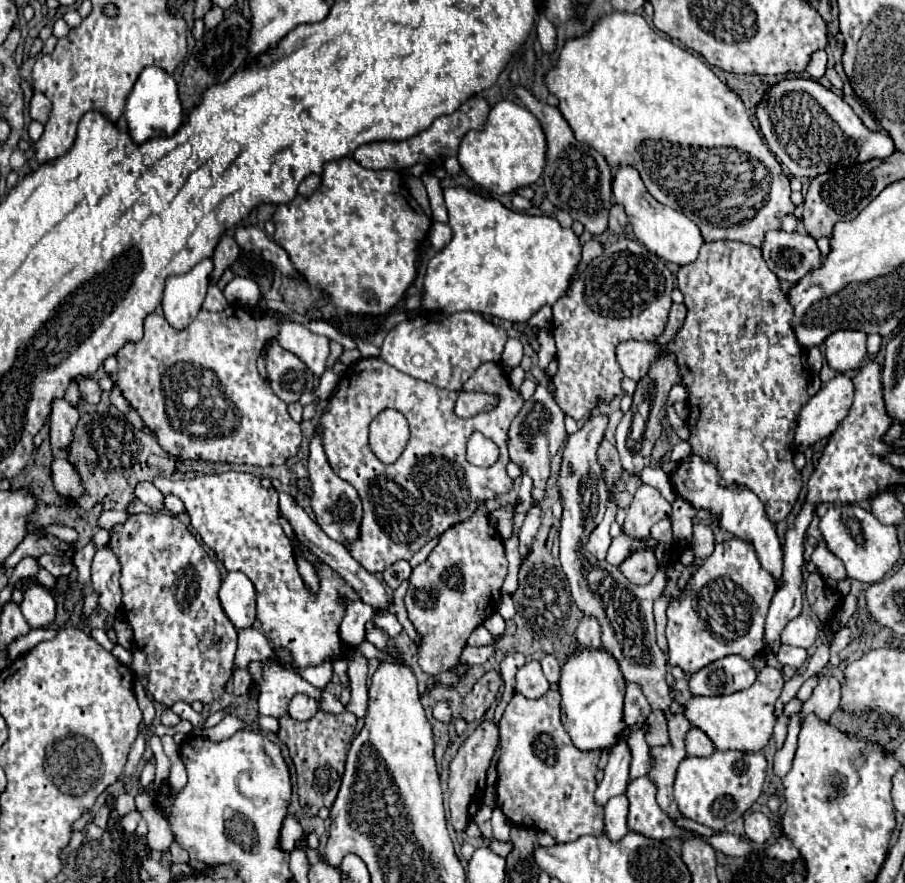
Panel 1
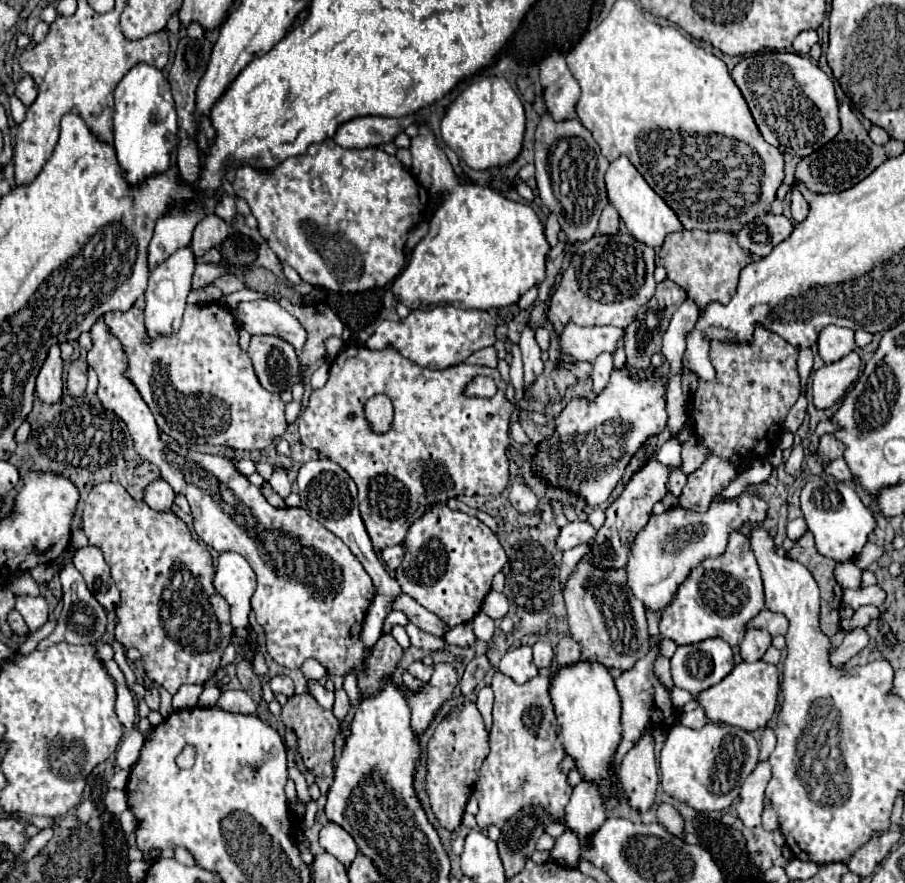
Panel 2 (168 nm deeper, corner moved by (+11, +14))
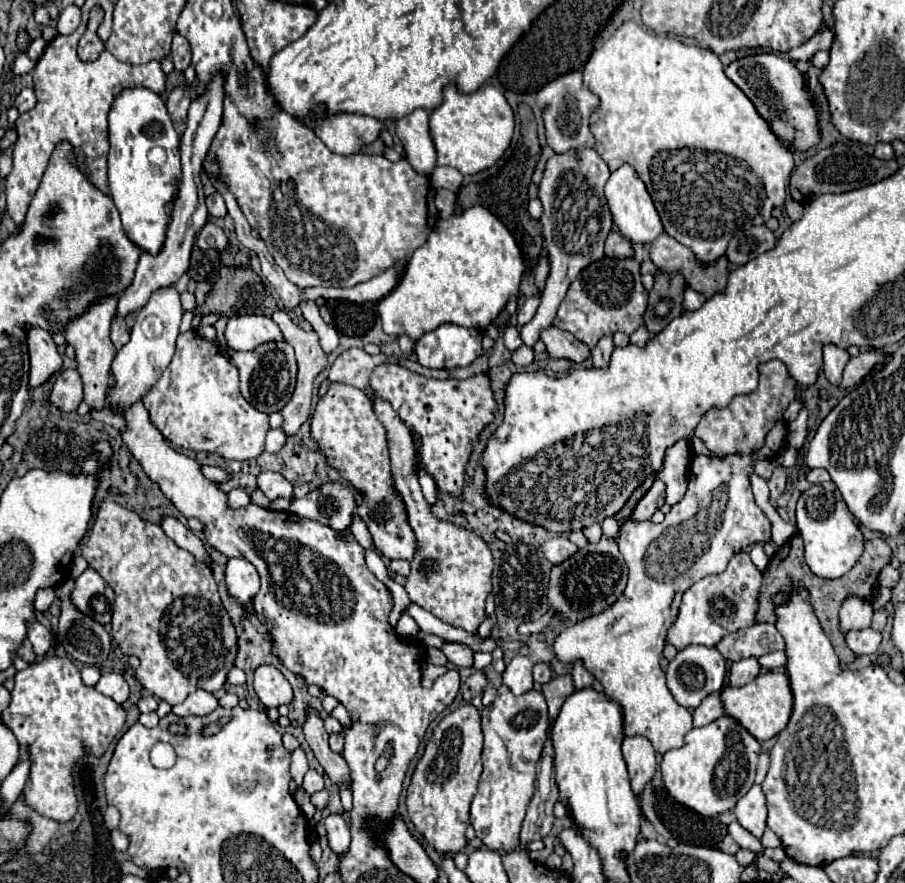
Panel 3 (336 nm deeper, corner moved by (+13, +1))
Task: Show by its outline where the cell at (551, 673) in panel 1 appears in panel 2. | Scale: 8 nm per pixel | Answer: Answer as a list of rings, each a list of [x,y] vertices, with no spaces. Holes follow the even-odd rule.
[[[536,641],[536,643],[532,645],[532,649],[534,649],[534,665],[536,665],[538,669],[550,667],[552,657],[554,657],[554,651],[552,651],[550,643],[546,643],[546,641]]]

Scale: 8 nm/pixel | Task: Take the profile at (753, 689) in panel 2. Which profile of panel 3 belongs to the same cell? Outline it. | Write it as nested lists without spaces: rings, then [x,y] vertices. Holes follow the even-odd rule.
[[[766,672],[756,676],[750,684],[742,688],[732,688],[726,686],[722,690],[722,702],[724,702],[724,712],[732,718],[736,718],[758,742],[770,740],[776,734],[780,734],[792,714],[792,690],[790,690],[790,680],[786,672]]]

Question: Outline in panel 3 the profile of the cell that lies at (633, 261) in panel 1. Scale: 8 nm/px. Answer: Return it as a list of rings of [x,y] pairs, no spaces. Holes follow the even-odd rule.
[[[602,258],[600,262],[594,262],[586,270],[582,270],[582,274],[570,284],[568,294],[562,300],[558,314],[554,318],[554,326],[562,328],[562,330],[570,330],[577,340],[592,347],[605,335],[614,335],[617,332],[632,334],[640,326],[640,322],[642,322],[640,318],[644,318],[646,300],[648,300],[648,292],[644,290],[642,282],[640,282],[640,266],[636,260]]]

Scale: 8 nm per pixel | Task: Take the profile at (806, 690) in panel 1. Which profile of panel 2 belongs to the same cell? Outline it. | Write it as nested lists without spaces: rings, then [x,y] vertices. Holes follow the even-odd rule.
[[[760,761],[756,765],[756,769],[748,775],[746,783],[740,789],[738,795],[738,805],[736,805],[736,813],[738,819],[746,825],[746,827],[760,827],[760,813],[762,813],[762,801],[764,801],[764,789],[770,781],[770,763],[768,761]]]

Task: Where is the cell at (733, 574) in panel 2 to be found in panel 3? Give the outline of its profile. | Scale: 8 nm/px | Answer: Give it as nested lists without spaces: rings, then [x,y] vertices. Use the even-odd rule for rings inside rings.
[[[738,552],[730,560],[728,568],[722,574],[706,576],[694,582],[682,596],[680,614],[672,628],[668,630],[668,642],[678,650],[690,644],[716,646],[726,634],[754,624],[758,610],[758,592],[762,584],[762,572],[752,564],[748,552]]]

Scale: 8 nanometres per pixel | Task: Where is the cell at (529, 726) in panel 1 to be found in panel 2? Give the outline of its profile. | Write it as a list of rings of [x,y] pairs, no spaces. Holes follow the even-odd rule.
[[[500,671],[492,679],[494,725],[490,733],[490,753],[476,783],[480,805],[476,821],[484,831],[488,825],[502,827],[506,819],[532,803],[540,803],[550,815],[554,815],[554,821],[560,823],[564,819],[564,807],[572,795],[572,785],[560,769],[566,753],[556,737],[556,717],[548,687],[550,679],[540,675],[524,685],[514,683]]]

